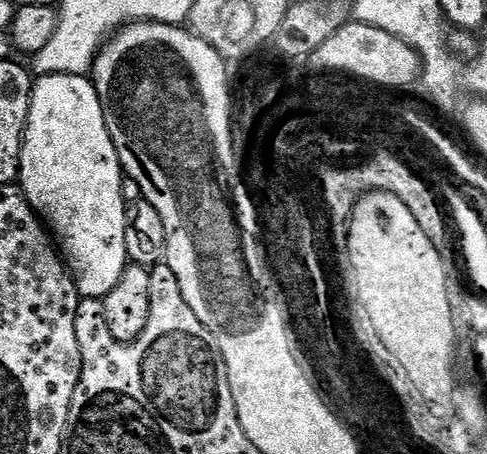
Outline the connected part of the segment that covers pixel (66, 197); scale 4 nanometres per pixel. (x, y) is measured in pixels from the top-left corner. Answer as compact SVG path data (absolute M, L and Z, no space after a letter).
M88 76L39 77L32 85L18 187L62 249L62 259L85 300L103 301L118 286L118 278L122 278L130 263L126 254L126 202L122 198L124 177L110 130L106 130L104 107L91 79Z

